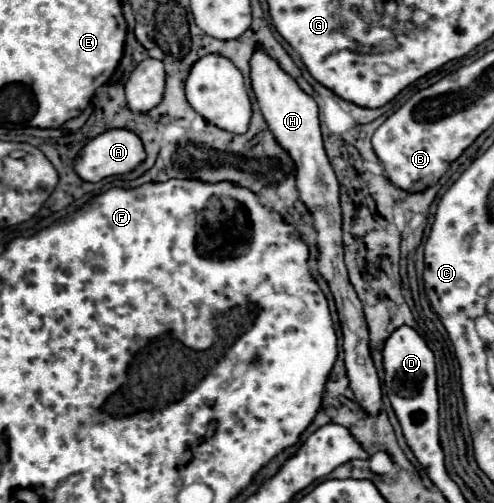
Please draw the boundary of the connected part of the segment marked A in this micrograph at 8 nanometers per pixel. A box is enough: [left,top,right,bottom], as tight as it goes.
[74,129,144,181]

